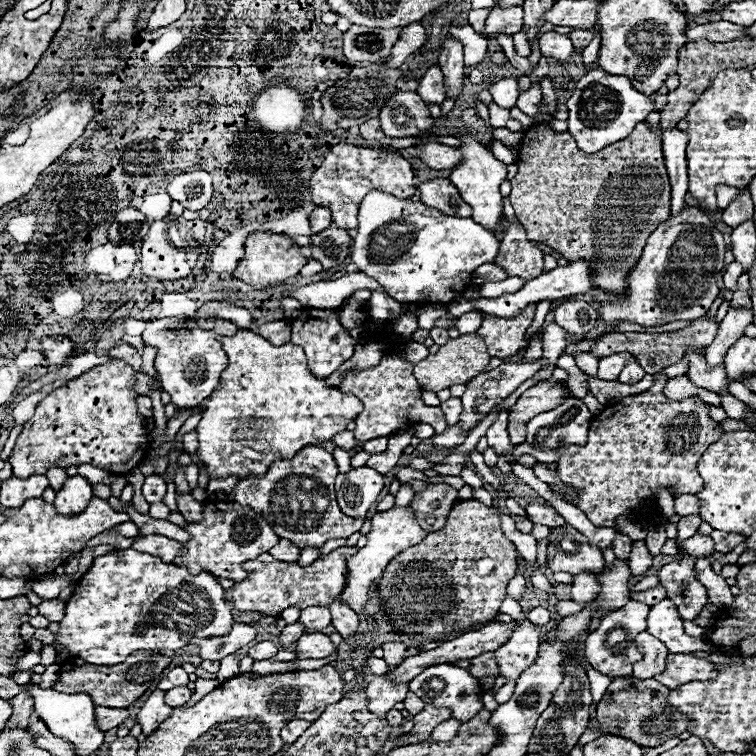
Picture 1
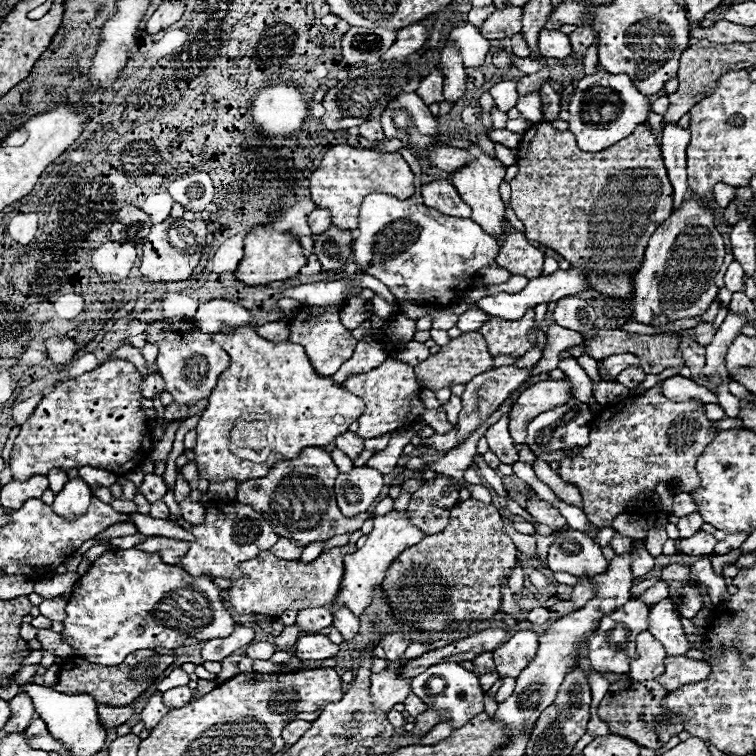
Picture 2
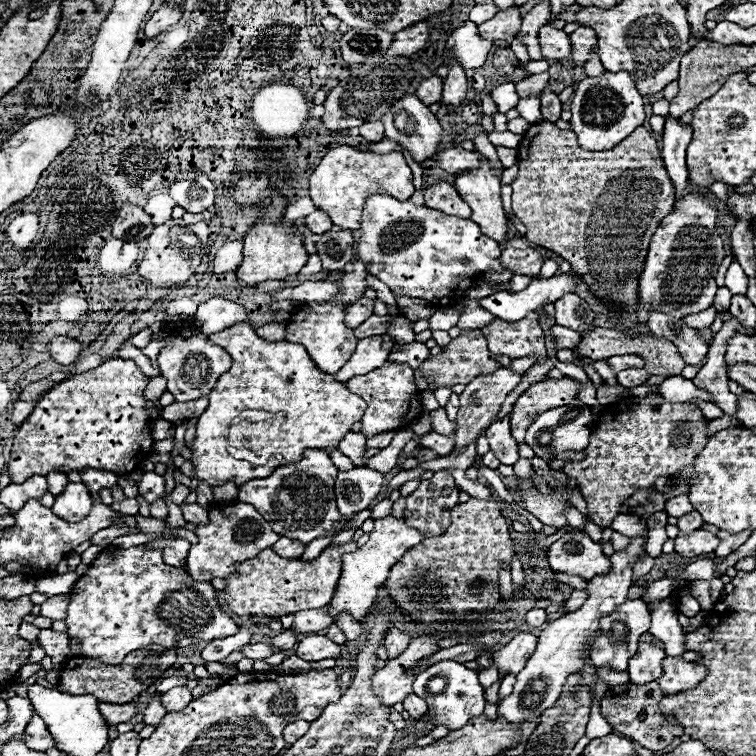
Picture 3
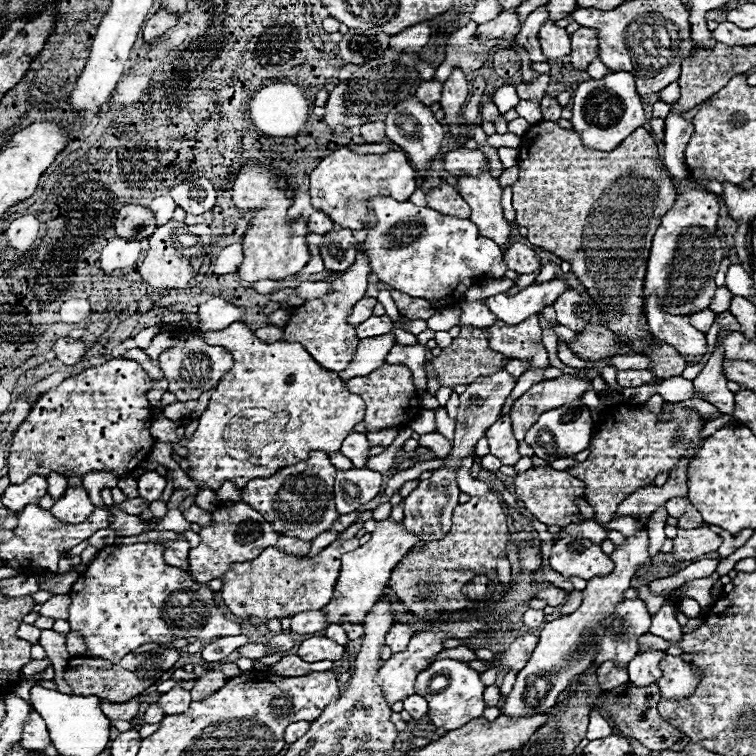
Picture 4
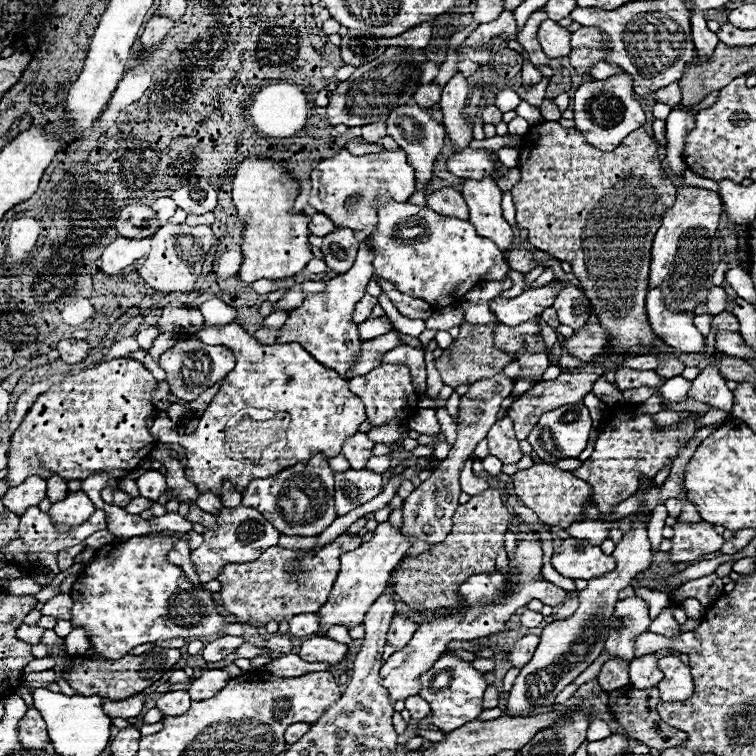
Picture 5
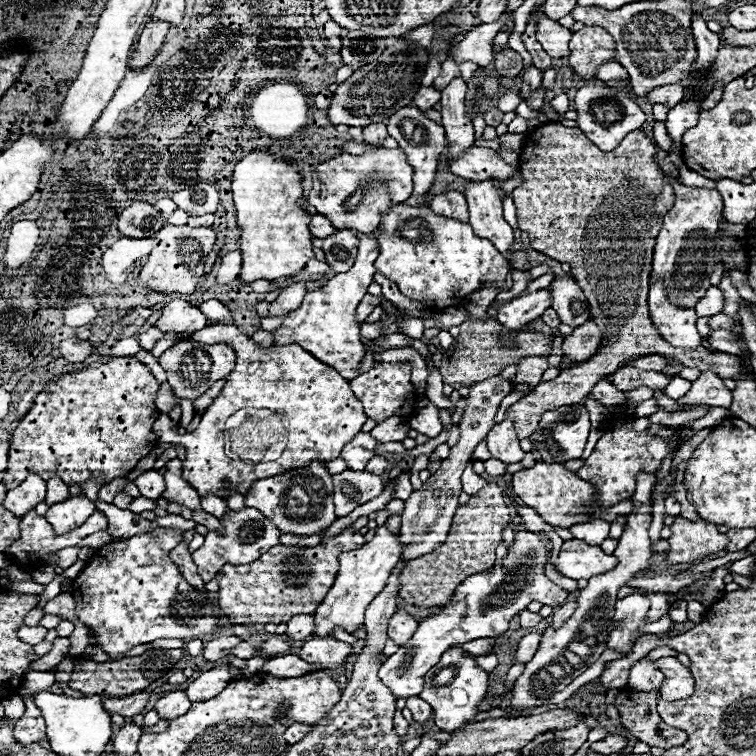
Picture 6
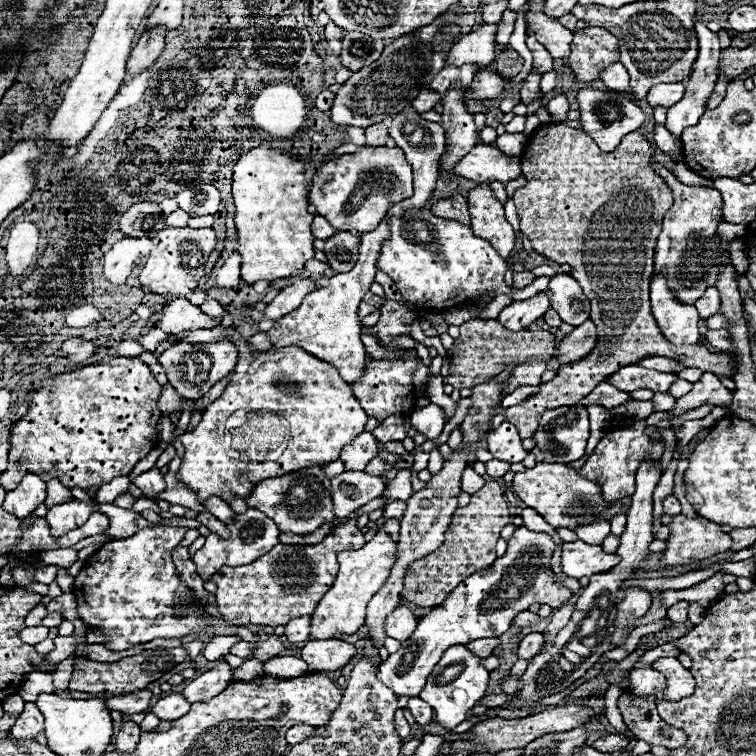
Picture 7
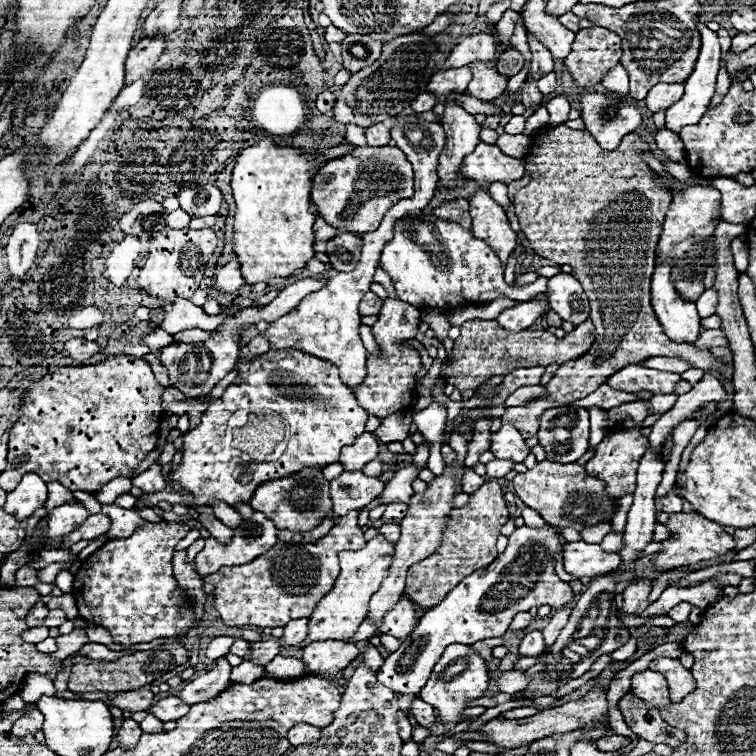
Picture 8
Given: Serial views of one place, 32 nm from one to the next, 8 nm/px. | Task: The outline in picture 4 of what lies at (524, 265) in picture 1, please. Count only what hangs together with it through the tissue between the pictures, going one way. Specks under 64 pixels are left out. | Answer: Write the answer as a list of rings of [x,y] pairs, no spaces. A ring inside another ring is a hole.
[[[514,240],[508,244],[502,260],[510,270],[514,270],[518,274],[532,274],[532,272],[540,270],[538,254],[520,240]]]

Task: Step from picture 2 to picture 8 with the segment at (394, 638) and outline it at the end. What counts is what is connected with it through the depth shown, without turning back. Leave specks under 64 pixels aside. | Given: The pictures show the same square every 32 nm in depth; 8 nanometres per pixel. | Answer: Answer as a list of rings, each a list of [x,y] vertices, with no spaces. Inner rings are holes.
[[[402,596],[394,606],[394,610],[384,616],[382,632],[398,640],[404,640],[410,636],[410,632],[414,632],[414,628],[416,628],[416,616],[414,616],[412,602]]]

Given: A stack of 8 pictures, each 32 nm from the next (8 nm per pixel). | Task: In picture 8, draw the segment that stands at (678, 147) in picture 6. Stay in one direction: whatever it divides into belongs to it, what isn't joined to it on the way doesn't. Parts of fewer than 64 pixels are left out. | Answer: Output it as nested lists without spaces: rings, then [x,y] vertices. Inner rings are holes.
[[[698,24],[698,32],[700,32],[700,56],[696,60],[696,66],[694,66],[694,72],[688,76],[686,80],[686,92],[684,96],[672,104],[668,110],[666,110],[666,128],[670,128],[672,132],[680,132],[686,124],[698,124],[698,120],[702,118],[702,114],[708,110],[708,104],[710,104],[710,98],[714,96],[714,88],[716,88],[716,76],[718,76],[718,70],[720,70],[720,44],[718,44],[718,34],[708,30],[704,24]]]

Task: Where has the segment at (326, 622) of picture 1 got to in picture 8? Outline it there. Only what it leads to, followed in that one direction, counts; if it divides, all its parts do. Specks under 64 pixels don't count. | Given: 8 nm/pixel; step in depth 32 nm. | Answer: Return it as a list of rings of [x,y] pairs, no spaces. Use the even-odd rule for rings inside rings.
[[[296,618],[296,620],[290,620],[290,622],[284,626],[282,642],[284,642],[286,646],[296,646],[296,644],[300,644],[306,636],[308,636],[308,618]]]

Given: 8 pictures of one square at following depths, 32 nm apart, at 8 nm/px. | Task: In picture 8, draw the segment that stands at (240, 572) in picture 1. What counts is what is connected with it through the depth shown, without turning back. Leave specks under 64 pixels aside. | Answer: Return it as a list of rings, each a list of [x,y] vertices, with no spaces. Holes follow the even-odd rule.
[[[254,510],[250,514],[250,518],[242,518],[238,526],[232,528],[232,540],[228,544],[220,544],[214,536],[208,536],[206,538],[206,546],[202,552],[196,554],[196,570],[198,574],[204,578],[204,576],[210,576],[214,572],[218,572],[222,566],[238,566],[238,564],[248,564],[252,562],[254,558],[262,556],[262,552],[268,552],[276,542],[278,534],[278,528],[274,526],[272,520],[268,520],[262,512]]]

